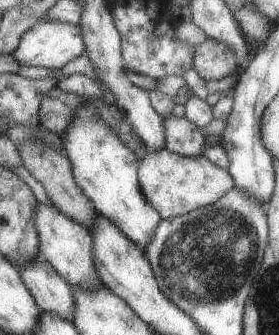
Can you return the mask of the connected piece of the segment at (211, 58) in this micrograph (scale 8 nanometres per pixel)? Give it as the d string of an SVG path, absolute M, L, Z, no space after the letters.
M208 38L194 47L193 67L204 80L228 78L236 69L236 53L230 45Z

